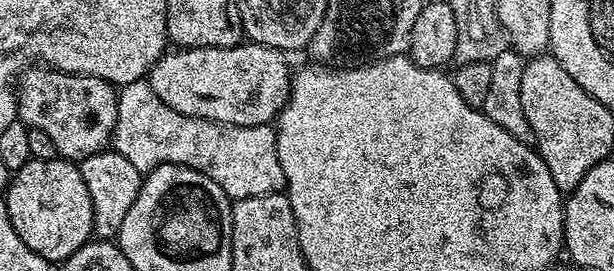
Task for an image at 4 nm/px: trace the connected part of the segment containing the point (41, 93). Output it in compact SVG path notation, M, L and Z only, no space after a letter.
M31 68L22 75L23 87L17 90L17 118L27 123L28 127L43 130L49 135L49 140L57 144L59 157L68 160L79 160L88 154L98 154L112 141L117 120L116 87L100 78L91 78L88 74L64 74L54 68Z

